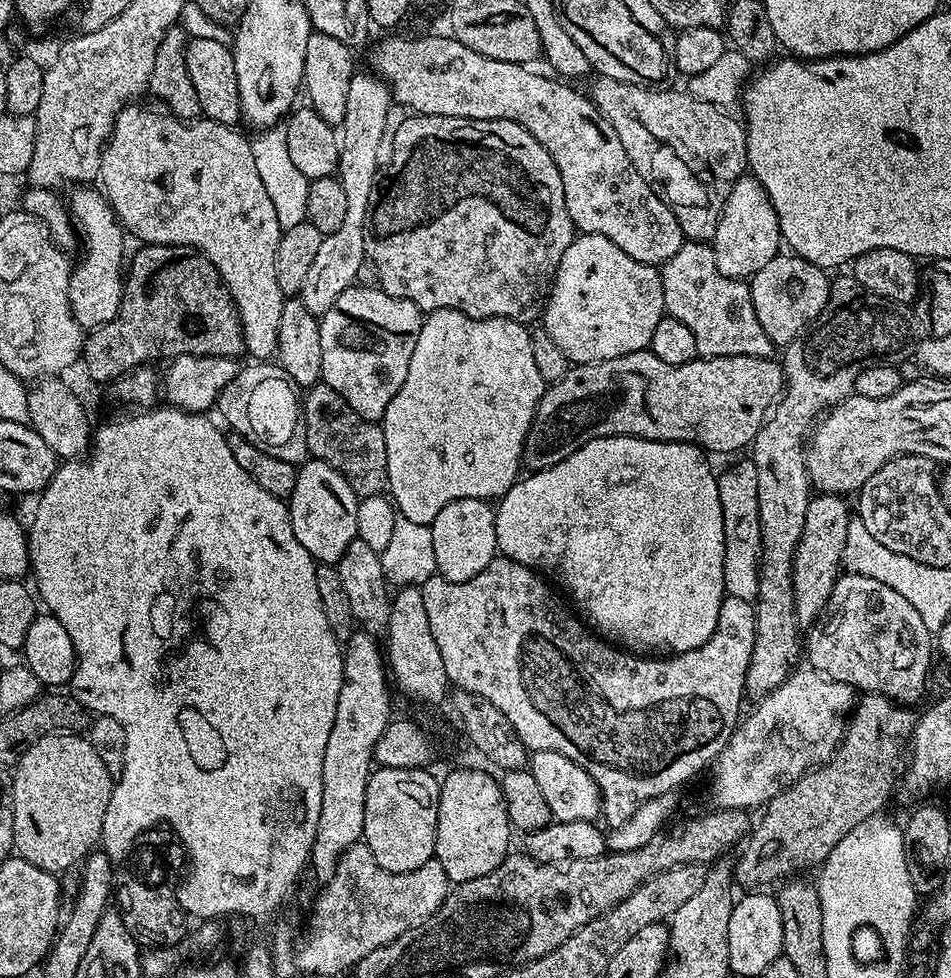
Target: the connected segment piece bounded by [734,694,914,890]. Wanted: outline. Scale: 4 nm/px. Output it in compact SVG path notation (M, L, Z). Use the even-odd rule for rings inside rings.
M864 694L857 699L848 717L844 738L833 756L781 787L763 805L764 817L757 828L755 825L751 829L748 845L740 861L734 864L734 880L739 887L741 884L744 890L760 890L763 884L772 884L798 868L815 869L823 865L834 846L838 846L854 826L885 811L884 803L898 788L902 764L896 759L900 756L900 743L911 737L914 727L914 716L908 712L911 711L907 707L894 706L893 701L884 696Z

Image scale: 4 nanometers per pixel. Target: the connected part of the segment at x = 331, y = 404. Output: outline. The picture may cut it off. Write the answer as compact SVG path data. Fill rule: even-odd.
M319 383L307 389L302 400L304 421L306 422L306 442L309 455L313 459L325 461L334 466L350 482L357 497L380 494L387 483L386 442L384 429L375 421L362 418L356 411L350 410L349 404L329 384Z

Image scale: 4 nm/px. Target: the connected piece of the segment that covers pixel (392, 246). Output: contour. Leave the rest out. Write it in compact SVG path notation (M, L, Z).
M408 114L408 117L401 122L396 128L396 133L391 133L390 144L392 140L392 161L383 169L382 175L376 181L376 188L370 194L368 199L368 223L364 233L364 251L367 259L372 260L372 264L376 267L376 276L378 279L378 287L386 294L390 294L394 298L406 298L410 302L414 302L414 306L420 308L421 313L437 312L438 310L458 310L462 314L466 314L472 318L485 320L491 316L506 316L509 318L523 317L523 312L528 312L536 303L543 301L545 297L552 291L552 282L556 278L556 271L562 262L562 254L566 254L566 250L571 246L574 239L574 225L570 214L566 210L566 198L562 190L562 174L558 174L558 166L554 166L551 154L540 145L538 138L534 138L534 134L530 134L518 122L510 122L509 120L471 120L470 118L458 118L457 116L421 116L419 114Z

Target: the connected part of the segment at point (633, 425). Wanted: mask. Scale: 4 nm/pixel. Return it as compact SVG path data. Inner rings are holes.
M645 350L634 354L622 354L622 358L610 358L597 364L577 364L569 367L568 373L564 377L549 383L545 387L544 397L538 402L528 437L524 439L523 467L529 473L541 472L558 462L562 462L562 458L570 458L570 454L574 454L574 450L586 446L586 442L607 436L637 436L643 440L671 440L677 444L695 444L697 448L708 454L713 454L712 452L736 452L739 448L747 449L764 424L764 419L771 412L772 405L776 403L778 397L784 391L784 369L777 361L776 364L774 361L775 359L772 358L763 360L757 356L714 356L697 358L682 366L670 366L670 362L662 362L662 358L658 358L651 350Z

